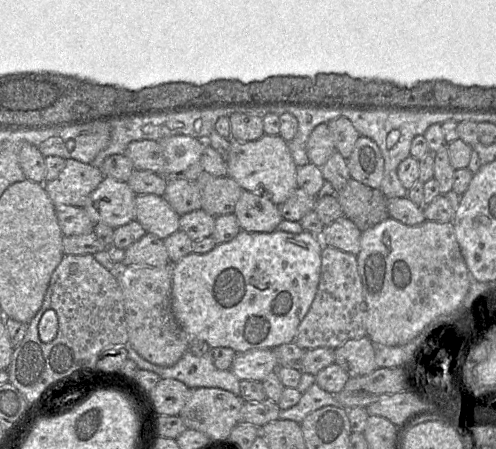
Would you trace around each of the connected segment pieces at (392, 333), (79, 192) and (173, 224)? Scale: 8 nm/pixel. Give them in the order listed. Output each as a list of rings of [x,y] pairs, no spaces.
[[[389,217],[362,231],[357,264],[366,302],[366,335],[374,344],[390,347],[407,344],[437,318],[454,313],[472,283],[453,222],[408,226]]]
[[[67,159],[65,167],[58,176],[43,185],[56,207],[83,207],[86,198],[103,179],[104,176],[100,169],[92,164]]]
[[[139,194],[135,199],[137,220],[147,233],[164,240],[180,230],[180,215],[170,206],[163,196]]]

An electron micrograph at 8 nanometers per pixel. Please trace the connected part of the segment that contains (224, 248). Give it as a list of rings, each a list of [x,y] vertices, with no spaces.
[[[275,230],[273,232],[247,232],[241,231],[230,242],[218,244],[213,250],[205,254],[191,253],[176,263],[172,263],[172,310],[173,314],[191,340],[206,342],[212,349],[227,347],[236,353],[250,350],[273,349],[277,346],[293,343],[298,327],[308,313],[316,296],[322,264],[323,243],[321,237],[303,231],[298,234]]]

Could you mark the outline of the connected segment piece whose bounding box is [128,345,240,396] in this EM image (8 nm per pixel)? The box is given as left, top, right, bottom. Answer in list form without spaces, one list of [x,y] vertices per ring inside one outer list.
[[[129,345],[128,358],[133,360],[139,369],[154,372],[161,379],[178,380],[190,389],[220,388],[240,396],[240,380],[231,370],[219,370],[215,367],[211,350],[204,356],[196,356],[187,350],[171,367],[161,367],[148,362]]]

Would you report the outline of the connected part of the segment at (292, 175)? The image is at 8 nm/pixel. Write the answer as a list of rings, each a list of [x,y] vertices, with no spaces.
[[[264,134],[250,142],[231,140],[231,151],[227,159],[228,176],[243,190],[267,196],[274,204],[284,203],[297,189],[297,166],[286,142],[279,135]]]

